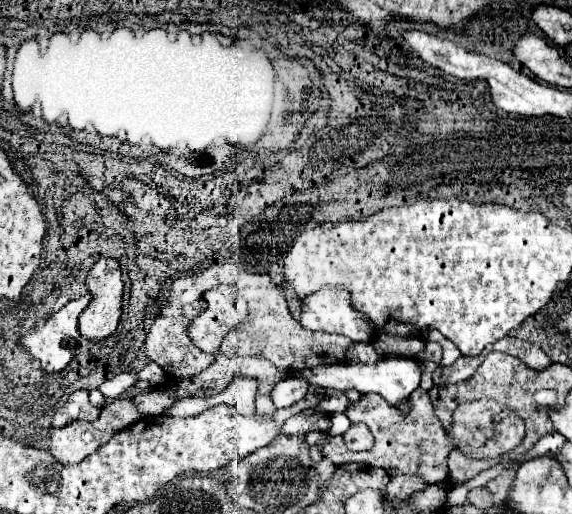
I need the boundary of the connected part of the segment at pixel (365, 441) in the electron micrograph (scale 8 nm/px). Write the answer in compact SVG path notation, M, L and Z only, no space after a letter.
M359 423L359 425L349 427L349 431L345 433L345 443L353 451L365 451L365 449L373 447L373 437L371 437L371 431L367 429L367 425Z

